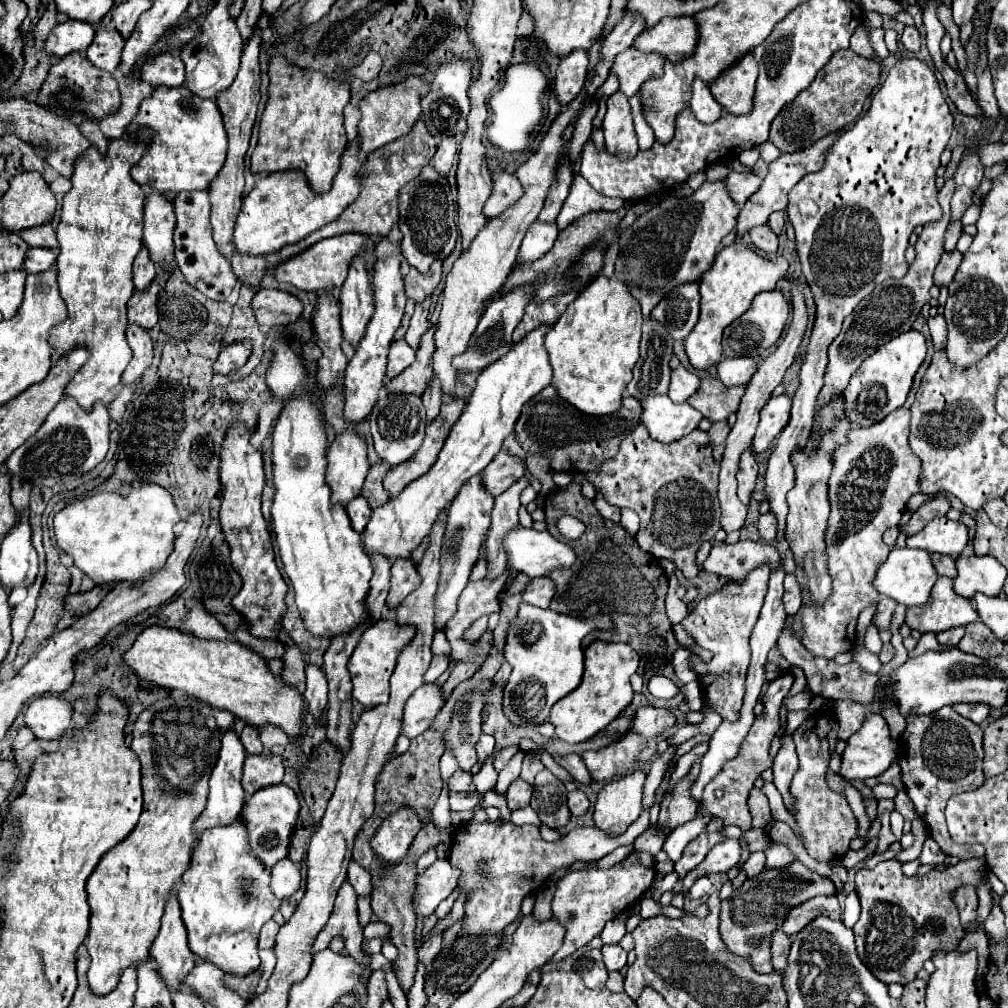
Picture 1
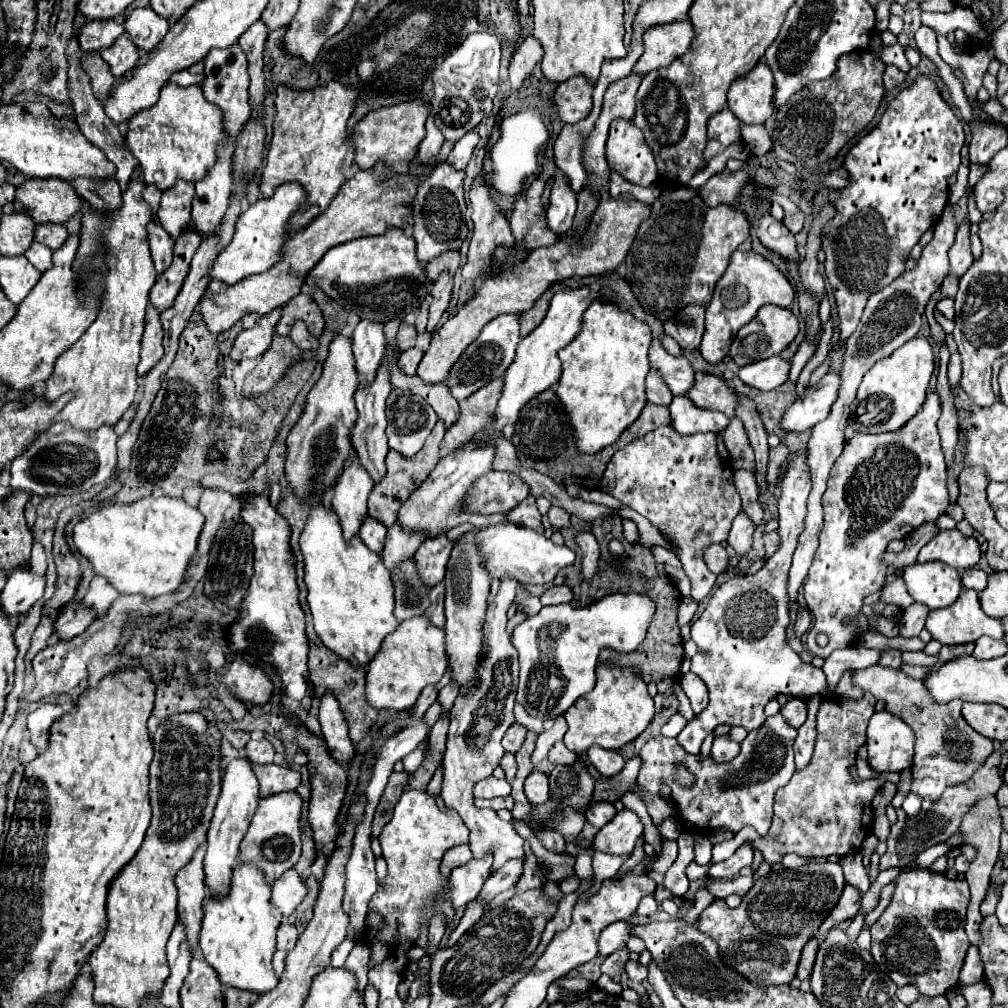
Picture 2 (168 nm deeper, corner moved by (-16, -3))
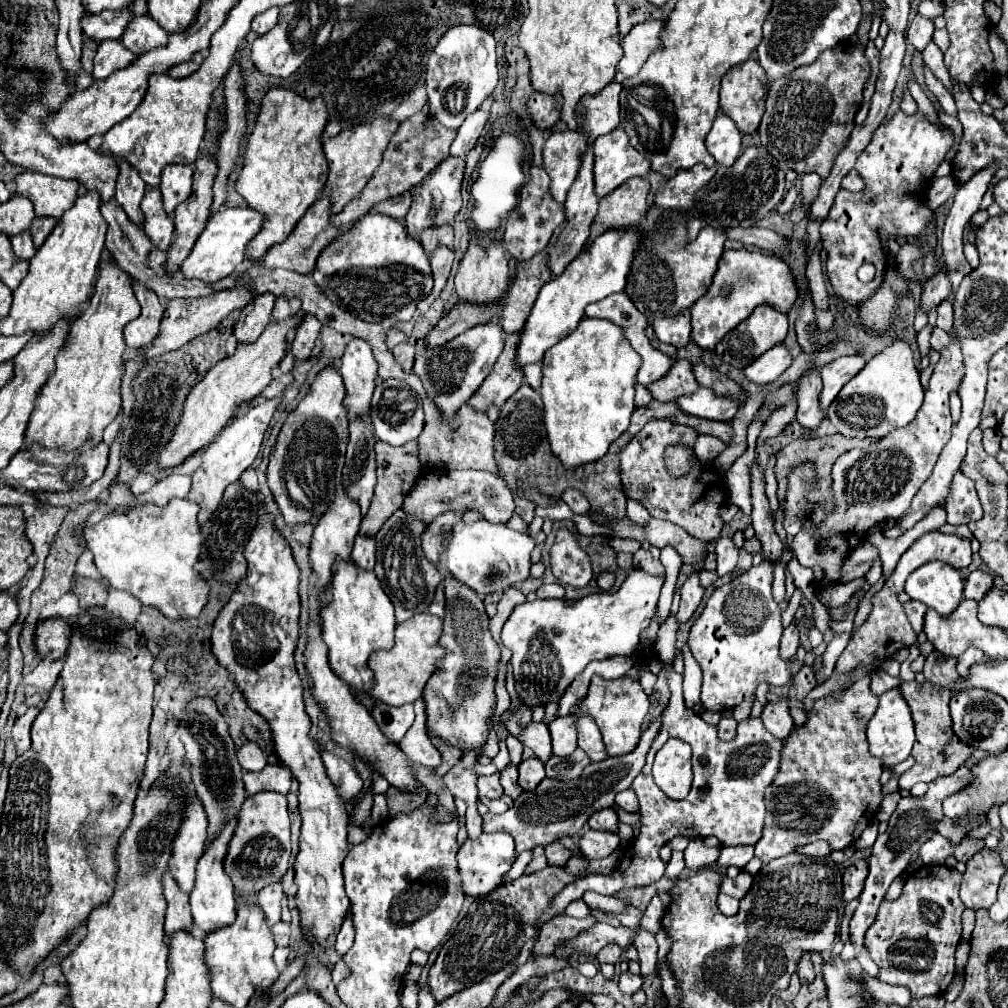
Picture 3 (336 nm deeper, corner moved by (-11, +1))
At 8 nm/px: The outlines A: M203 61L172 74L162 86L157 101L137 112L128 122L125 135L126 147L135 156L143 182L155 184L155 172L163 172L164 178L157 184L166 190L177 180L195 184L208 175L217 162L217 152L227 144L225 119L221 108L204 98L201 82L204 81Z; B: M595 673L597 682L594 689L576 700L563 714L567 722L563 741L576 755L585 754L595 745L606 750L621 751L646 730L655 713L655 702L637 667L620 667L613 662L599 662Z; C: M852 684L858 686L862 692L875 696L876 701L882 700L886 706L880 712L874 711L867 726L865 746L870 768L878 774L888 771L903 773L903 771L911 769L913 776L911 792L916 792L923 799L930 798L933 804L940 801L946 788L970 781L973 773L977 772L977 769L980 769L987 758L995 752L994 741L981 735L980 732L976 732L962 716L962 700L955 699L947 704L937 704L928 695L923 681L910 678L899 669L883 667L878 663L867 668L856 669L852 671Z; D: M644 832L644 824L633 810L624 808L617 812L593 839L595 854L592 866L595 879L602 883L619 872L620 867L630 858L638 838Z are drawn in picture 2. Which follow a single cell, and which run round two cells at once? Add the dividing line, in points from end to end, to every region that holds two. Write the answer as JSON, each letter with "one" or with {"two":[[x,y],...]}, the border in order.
{"A":{"two":[[169,81],[178,83],[181,86],[200,85]]},"B":"one","C":{"two":[[884,709],[899,715],[913,731],[914,753],[911,768]]},"D":{"two":[[595,851],[612,854],[628,855]]}}

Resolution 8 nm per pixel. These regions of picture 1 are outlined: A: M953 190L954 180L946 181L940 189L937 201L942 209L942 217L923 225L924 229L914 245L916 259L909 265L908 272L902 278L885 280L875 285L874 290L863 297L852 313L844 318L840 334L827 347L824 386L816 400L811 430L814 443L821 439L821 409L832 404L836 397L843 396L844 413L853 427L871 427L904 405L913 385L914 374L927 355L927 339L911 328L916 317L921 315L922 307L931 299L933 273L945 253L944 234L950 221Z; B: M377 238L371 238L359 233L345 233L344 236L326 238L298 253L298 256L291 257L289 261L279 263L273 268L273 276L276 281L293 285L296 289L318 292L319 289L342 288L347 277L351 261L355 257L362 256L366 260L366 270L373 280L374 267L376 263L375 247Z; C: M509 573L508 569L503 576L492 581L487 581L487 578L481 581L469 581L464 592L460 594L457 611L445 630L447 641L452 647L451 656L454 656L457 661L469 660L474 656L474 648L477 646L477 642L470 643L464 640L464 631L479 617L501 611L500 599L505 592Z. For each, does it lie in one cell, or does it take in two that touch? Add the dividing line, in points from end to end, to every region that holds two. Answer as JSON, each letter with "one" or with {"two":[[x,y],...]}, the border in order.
{"A":{"two":[[910,330],[893,336],[870,354],[851,375],[842,394]]},"B":"one","C":"one"}

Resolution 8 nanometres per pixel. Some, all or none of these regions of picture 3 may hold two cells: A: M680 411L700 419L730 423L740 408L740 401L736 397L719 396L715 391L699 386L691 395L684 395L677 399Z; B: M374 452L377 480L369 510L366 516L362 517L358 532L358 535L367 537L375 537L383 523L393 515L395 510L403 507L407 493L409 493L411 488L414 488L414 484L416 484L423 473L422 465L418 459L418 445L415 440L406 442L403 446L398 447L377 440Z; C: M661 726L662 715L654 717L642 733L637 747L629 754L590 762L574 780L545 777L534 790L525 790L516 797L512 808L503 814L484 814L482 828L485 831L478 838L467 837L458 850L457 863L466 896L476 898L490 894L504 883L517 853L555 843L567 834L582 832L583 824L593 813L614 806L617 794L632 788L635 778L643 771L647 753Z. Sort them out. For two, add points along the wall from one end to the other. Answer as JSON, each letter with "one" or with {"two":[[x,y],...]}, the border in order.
{"A":"one","B":"one","C":{"two":[[485,830],[488,829],[495,832],[499,830],[506,831],[513,840],[516,853]]}}

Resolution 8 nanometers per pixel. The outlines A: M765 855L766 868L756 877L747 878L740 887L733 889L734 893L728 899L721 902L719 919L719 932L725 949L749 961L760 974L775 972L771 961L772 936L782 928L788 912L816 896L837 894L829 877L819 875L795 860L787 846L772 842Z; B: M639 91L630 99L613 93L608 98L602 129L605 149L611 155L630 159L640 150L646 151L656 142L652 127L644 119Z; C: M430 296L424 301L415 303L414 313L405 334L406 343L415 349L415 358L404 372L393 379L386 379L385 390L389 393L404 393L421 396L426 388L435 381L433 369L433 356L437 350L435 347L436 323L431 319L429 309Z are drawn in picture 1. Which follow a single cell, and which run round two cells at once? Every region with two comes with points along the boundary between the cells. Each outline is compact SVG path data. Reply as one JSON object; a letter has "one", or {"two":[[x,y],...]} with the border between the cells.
{"A":{"two":[[794,860],[783,866],[766,868]]},"B":{"two":[[628,99],[627,102],[630,106],[633,129],[639,150]]},"C":{"two":[[432,322],[419,338],[419,343],[415,350]]}}

